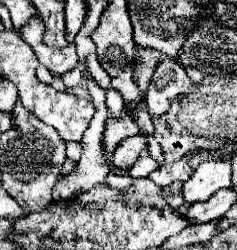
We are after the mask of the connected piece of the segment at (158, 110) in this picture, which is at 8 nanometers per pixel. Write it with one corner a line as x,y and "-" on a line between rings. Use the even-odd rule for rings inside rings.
166,58
158,64
158,70
154,72
148,92
146,92
146,104
152,118
160,118
168,112
172,100
192,86
190,78
186,76
186,70
174,60

